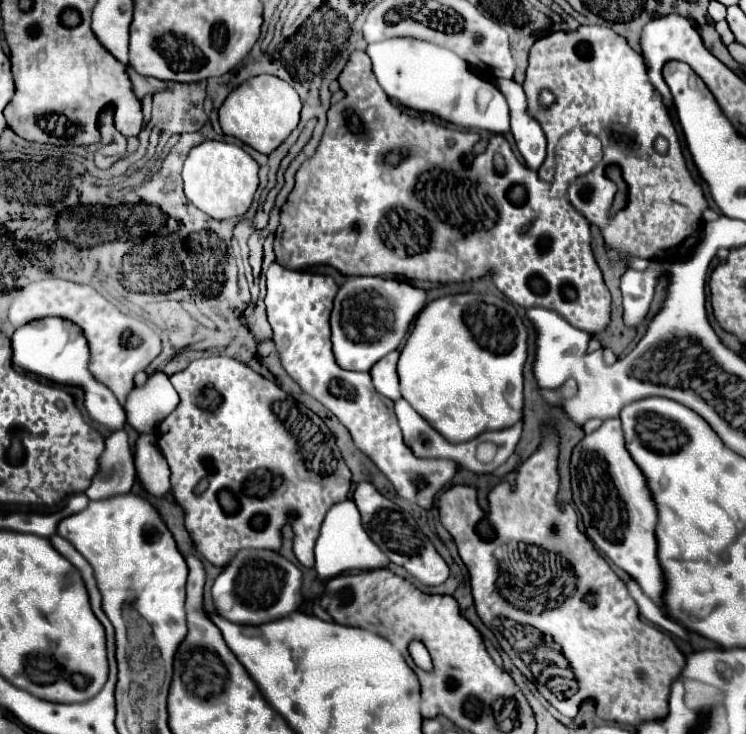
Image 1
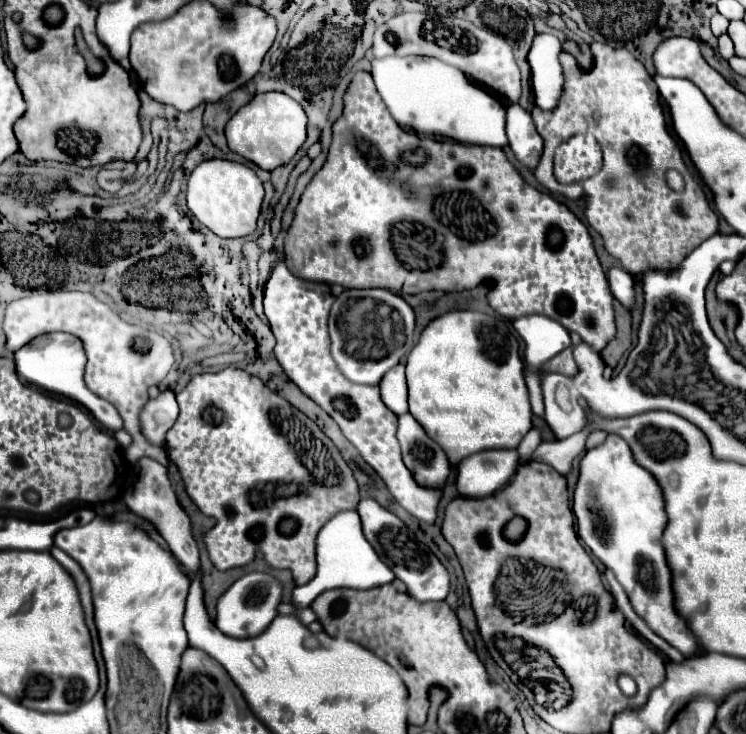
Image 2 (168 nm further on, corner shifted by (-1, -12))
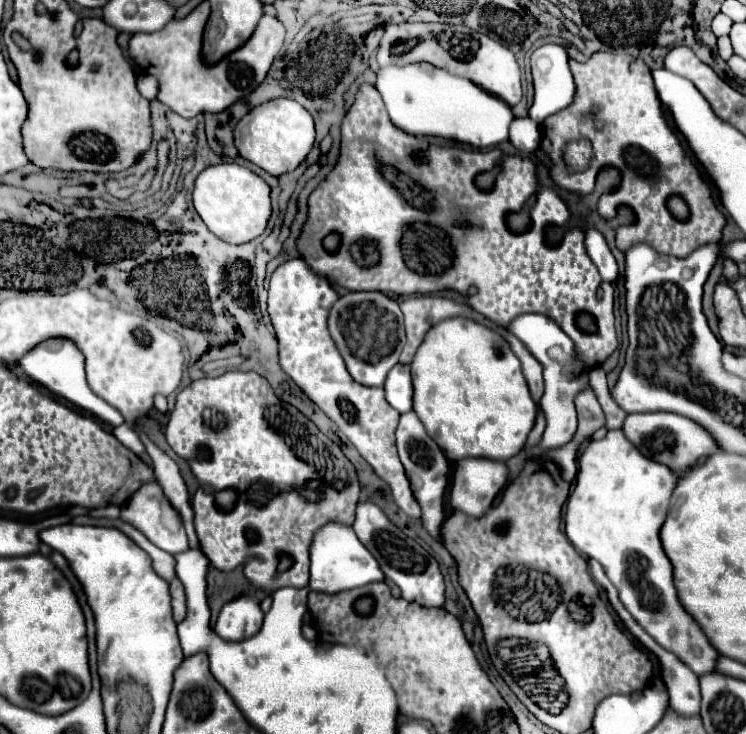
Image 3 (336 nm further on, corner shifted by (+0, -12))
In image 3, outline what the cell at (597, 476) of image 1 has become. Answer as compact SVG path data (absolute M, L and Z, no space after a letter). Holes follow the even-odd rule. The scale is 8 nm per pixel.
M609 430L603 440L591 440L585 452L579 458L579 474L577 486L567 500L565 508L565 532L569 542L585 556L595 558L607 572L609 580L617 584L621 592L621 602L631 612L631 616L641 624L641 628L657 640L665 650L677 654L695 674L703 676L715 670L715 662L719 652L709 644L707 636L701 632L697 622L683 610L677 600L677 592L673 586L673 566L663 552L659 530L667 516L667 506L671 500L671 492L675 488L677 476L663 464L657 464L645 456L625 438L623 430ZM679 608L677 620L669 618L669 610Z

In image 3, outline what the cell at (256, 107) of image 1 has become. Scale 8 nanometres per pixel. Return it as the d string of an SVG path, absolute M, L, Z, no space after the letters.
M275 98L251 108L237 122L233 136L239 156L257 164L261 170L279 176L295 170L305 160L315 142L315 128L311 114L301 104L289 98Z

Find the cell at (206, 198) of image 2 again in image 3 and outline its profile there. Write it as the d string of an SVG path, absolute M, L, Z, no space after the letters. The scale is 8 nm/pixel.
M215 164L205 168L197 180L193 190L193 206L207 228L221 240L229 244L243 244L263 234L267 220L271 216L271 188L245 166L239 164Z

